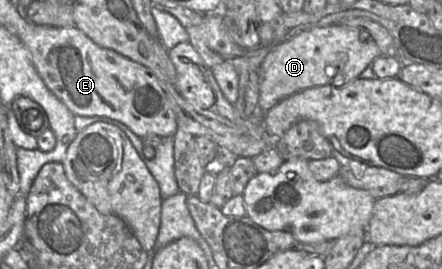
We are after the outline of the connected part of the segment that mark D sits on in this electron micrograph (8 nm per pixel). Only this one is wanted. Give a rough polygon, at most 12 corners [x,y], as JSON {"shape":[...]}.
{"shape":[[364,29],[304,30],[260,65],[266,113],[305,89],[342,87],[379,56]]}

